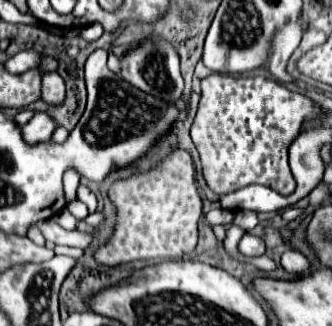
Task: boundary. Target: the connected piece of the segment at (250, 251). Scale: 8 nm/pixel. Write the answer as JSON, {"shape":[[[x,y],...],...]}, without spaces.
{"shape":[[[245,234],[241,240],[239,240],[239,248],[245,256],[261,256],[265,252],[265,244],[261,238],[253,236],[253,234]]]}

